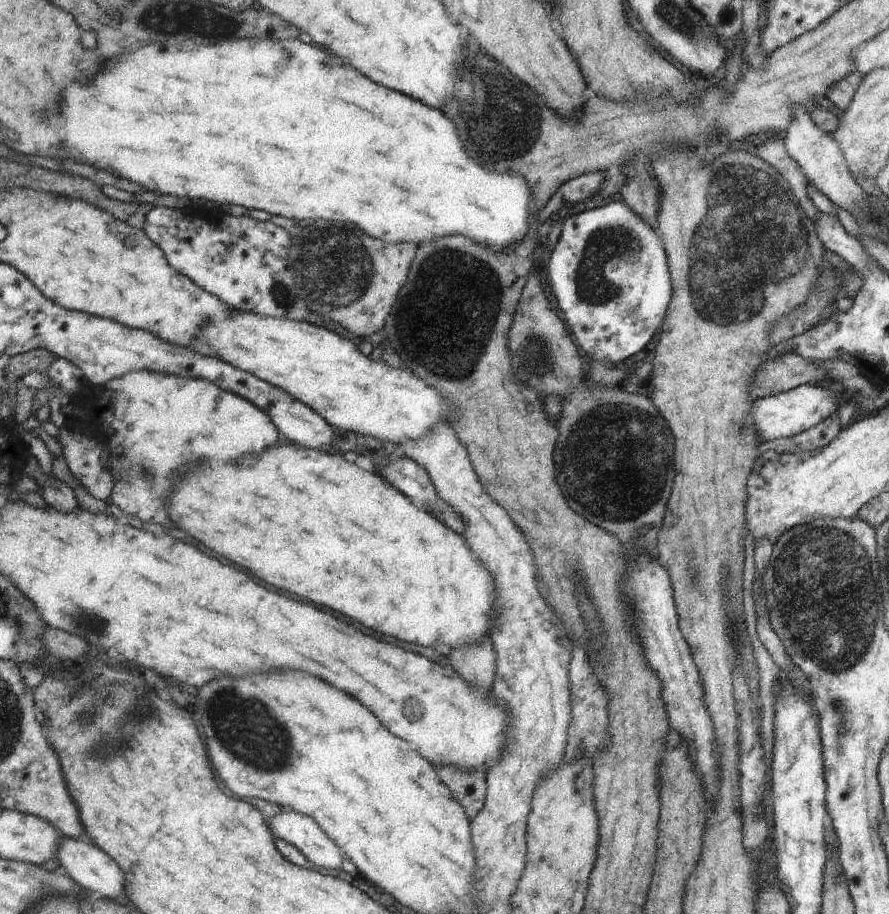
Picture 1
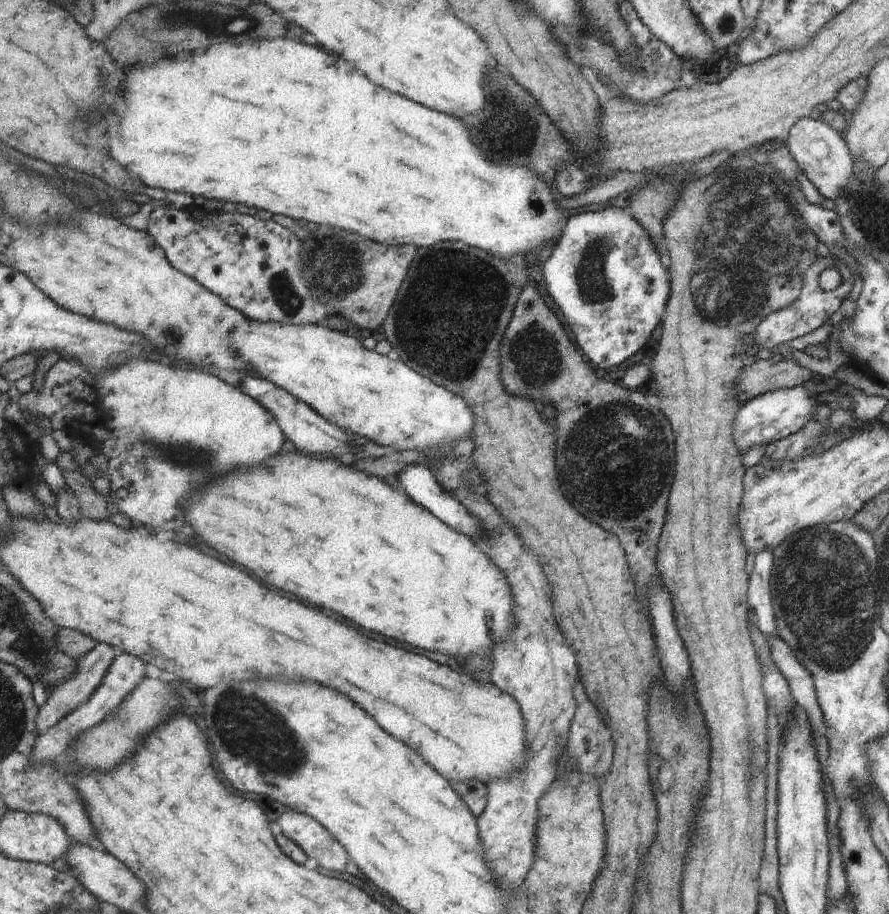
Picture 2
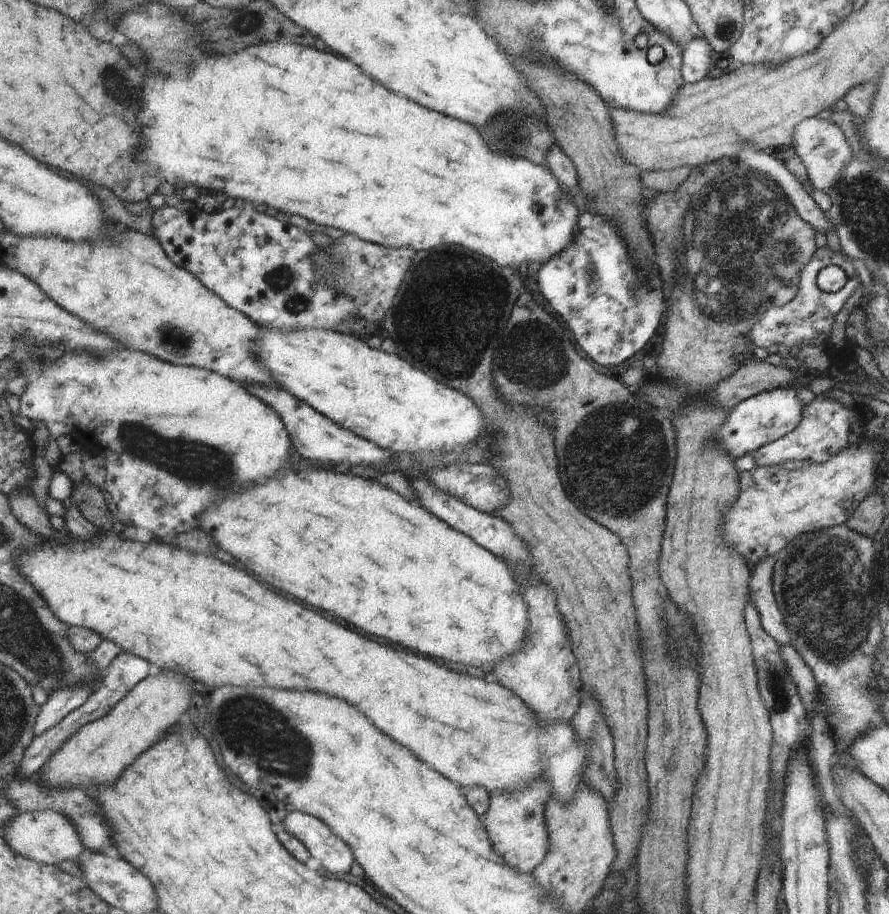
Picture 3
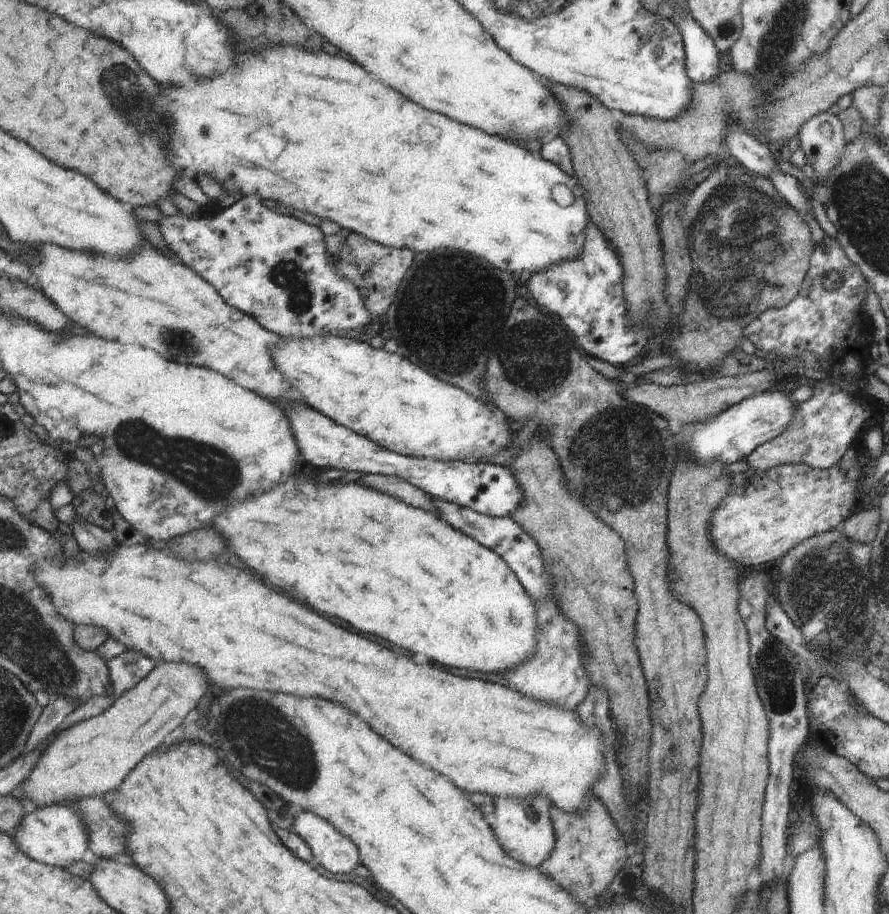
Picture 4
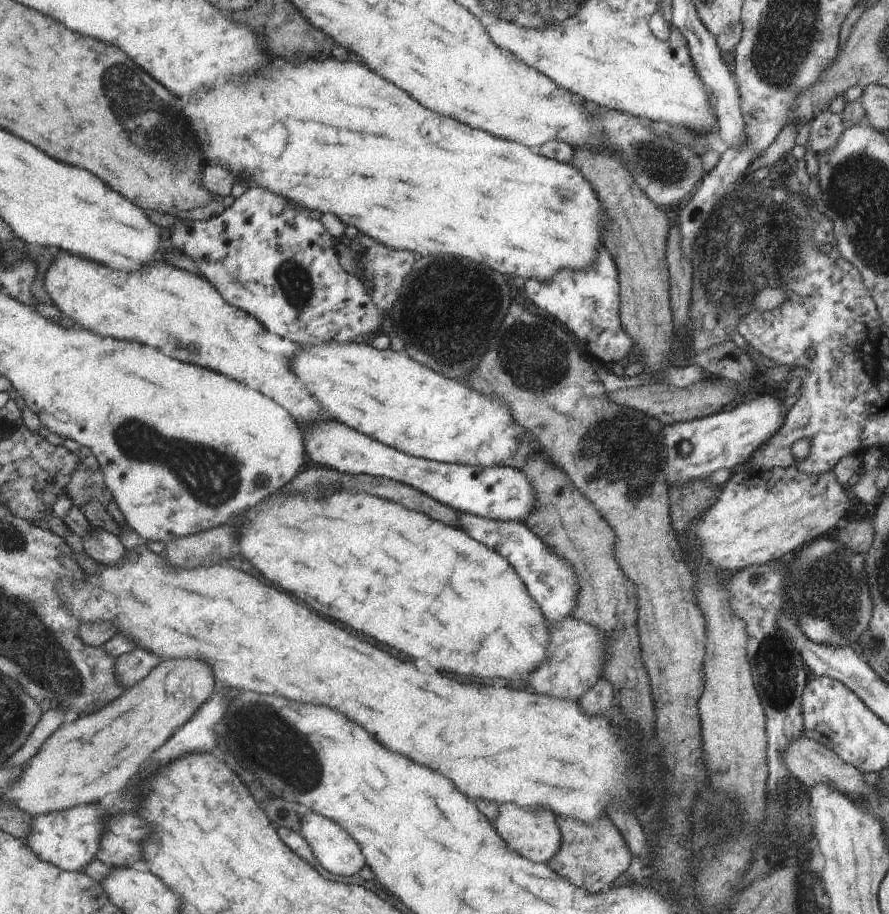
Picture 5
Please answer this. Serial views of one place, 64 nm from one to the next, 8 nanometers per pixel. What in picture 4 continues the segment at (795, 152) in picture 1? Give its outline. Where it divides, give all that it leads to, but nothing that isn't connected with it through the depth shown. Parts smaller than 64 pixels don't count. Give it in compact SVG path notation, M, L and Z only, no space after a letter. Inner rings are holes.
M831 112L813 116L799 130L799 148L803 150L807 162L813 166L819 184L827 178L827 172L837 164L843 154L845 134L843 124Z

